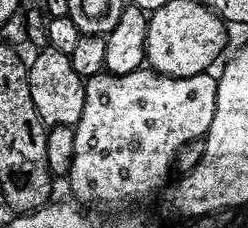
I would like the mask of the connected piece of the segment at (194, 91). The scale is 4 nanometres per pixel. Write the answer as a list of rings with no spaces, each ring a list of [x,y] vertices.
[[[142,69],[122,75],[102,73],[86,79],[83,117],[79,117],[73,128],[75,161],[71,161],[67,176],[73,190],[72,198],[85,205],[110,203],[117,207],[120,203],[133,203],[136,199],[155,194],[165,182],[170,182],[169,174],[174,174],[179,149],[191,141],[204,139],[209,132],[215,117],[216,100],[217,81],[209,73],[195,77],[171,77],[152,69]]]

